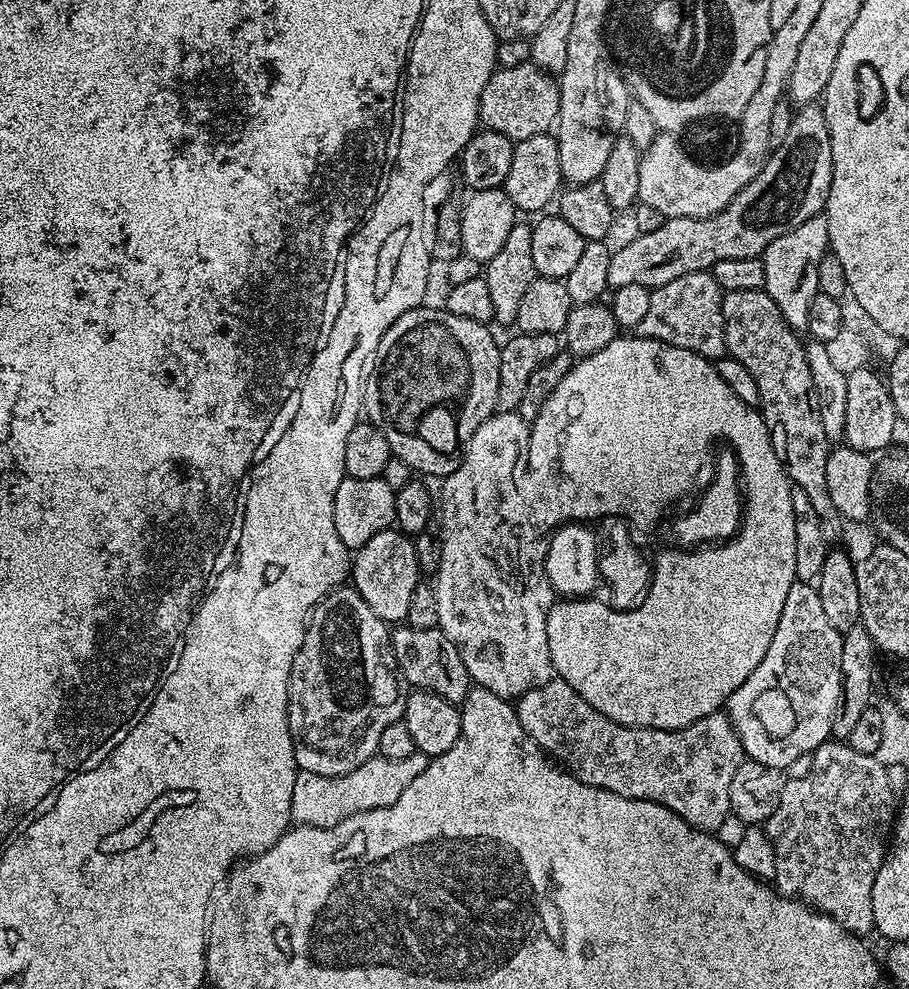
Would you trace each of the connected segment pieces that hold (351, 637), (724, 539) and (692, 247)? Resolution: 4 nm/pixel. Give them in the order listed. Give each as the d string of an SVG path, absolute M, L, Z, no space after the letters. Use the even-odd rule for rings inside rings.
M341 586L332 589L327 596L324 596L312 609L304 629L302 646L298 654L294 654L294 662L290 666L288 674L288 733L294 746L294 758L296 767L302 771L310 771L313 774L338 776L348 774L362 766L364 762L378 753L378 738L382 738L382 730L390 726L390 722L398 722L404 718L404 701L406 699L405 689L402 687L402 677L396 671L396 659L392 653L392 637L389 625L385 624L370 606L366 606L362 594L358 594L351 586Z
M624 334L610 342L604 352L579 357L566 378L562 378L562 382L554 386L554 394L550 394L546 402L542 402L542 410L538 410L536 417L530 421L526 488L530 493L532 511L538 514L539 523L541 520L549 530L560 528L562 522L590 528L590 535L600 547L599 559L612 568L625 567L624 572L628 577L624 584L628 588L636 584L632 577L636 568L640 572L646 571L648 567L656 571L644 601L629 612L615 612L602 601L592 600L594 598L564 598L553 603L546 618L546 642L550 642L553 673L578 694L582 694L582 698L586 698L586 702L590 702L590 706L594 706L598 714L606 714L606 718L619 720L622 726L682 730L698 722L698 718L706 718L721 711L734 690L738 690L738 686L742 686L742 682L746 682L746 678L754 674L758 662L766 658L766 650L770 650L774 630L778 630L778 618L782 618L786 594L790 594L790 586L797 583L794 570L794 506L790 506L790 494L794 485L788 479L778 454L774 454L770 434L734 432L733 442L732 436L724 430L726 420L734 420L747 405L742 402L742 398L738 398L738 394L734 394L734 390L730 390L730 386L726 386L715 363L705 356L699 356L690 350L677 349L672 344L648 340L639 334ZM688 440L692 440L696 448L704 447L704 477L693 484L688 484ZM672 503L676 503L680 512L660 512L660 504Z
M819 103L805 104L795 109L790 130L782 146L771 149L768 161L762 170L716 216L706 218L668 218L658 230L650 230L633 235L629 244L624 244L613 251L610 258L609 289L622 286L646 286L650 290L658 286L666 286L666 282L674 282L674 278L682 278L682 274L709 271L722 258L757 258L763 257L764 251L776 238L801 226L807 219L821 215L824 203L830 194L832 181L832 151L830 150L830 130L824 117L824 109Z

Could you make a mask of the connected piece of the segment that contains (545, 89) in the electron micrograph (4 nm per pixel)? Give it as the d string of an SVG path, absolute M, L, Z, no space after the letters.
M529 62L522 66L497 67L480 99L480 124L489 132L506 134L512 141L543 136L560 114L560 85L544 69Z

